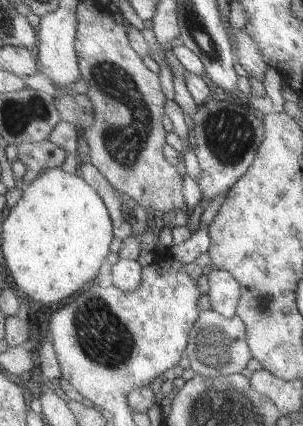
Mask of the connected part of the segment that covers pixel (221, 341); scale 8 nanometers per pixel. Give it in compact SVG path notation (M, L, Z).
M205 310L201 312L199 322L195 324L191 332L191 346L187 348L187 358L191 360L191 368L197 376L207 378L221 378L221 376L233 376L247 368L251 358L255 358L251 342L249 342L249 328L247 322L241 316L227 318L217 310Z

